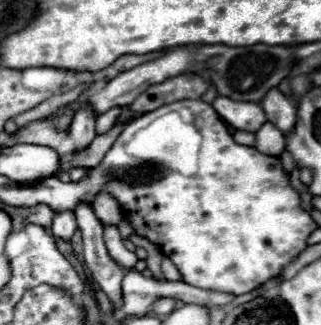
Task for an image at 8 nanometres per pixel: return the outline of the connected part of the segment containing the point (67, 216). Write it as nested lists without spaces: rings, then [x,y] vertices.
[[[63,210],[63,212],[59,212],[59,214],[53,216],[53,226],[51,226],[53,236],[63,238],[63,240],[71,240],[71,236],[73,236],[75,230],[77,230],[75,212],[71,212],[71,210]]]

